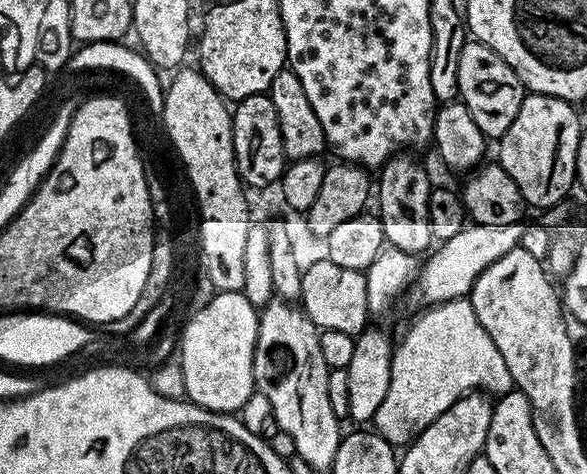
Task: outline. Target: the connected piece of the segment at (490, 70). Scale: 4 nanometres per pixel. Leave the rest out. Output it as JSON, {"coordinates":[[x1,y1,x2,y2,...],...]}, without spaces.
{"coordinates":[[477,40,466,41,460,52,458,98,468,108,472,120,476,120,476,128,480,128,480,132,486,135,487,139,497,140,504,132,508,132,508,124,512,124,512,120,516,120,516,112,520,112,520,104,527,93,526,87,516,76,516,72,512,72,512,68,508,68,505,60,496,56,496,52,492,52,492,48,488,48,483,42]]}

